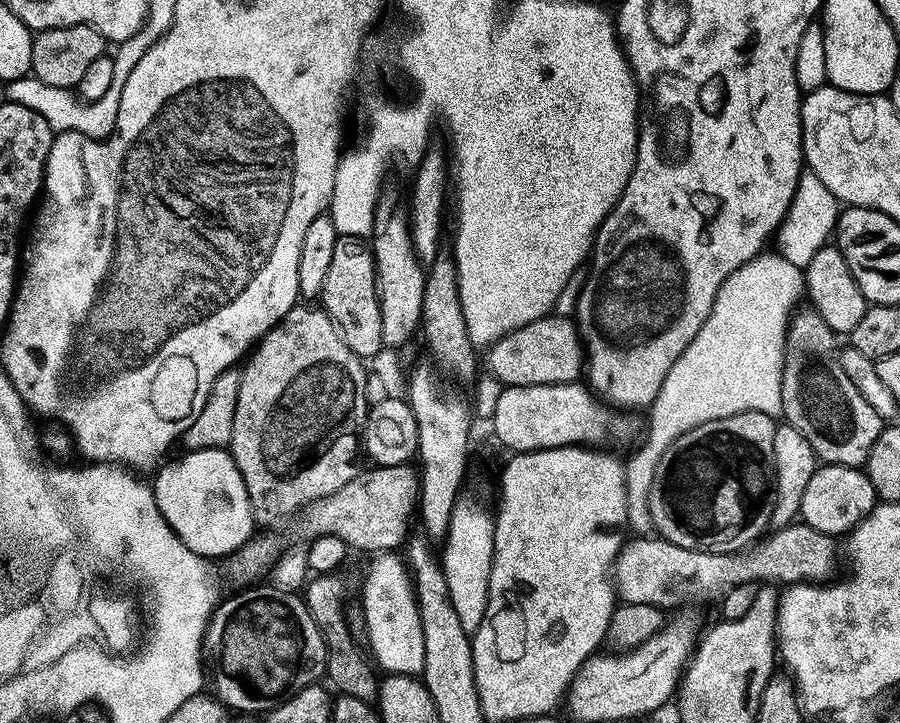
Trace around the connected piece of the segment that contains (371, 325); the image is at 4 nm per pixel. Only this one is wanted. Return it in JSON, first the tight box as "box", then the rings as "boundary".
{"box":[318,235,385,358],"boundary":[[[337,235],[330,270],[318,297],[328,317],[340,329],[346,346],[361,358],[376,356],[385,347],[382,339],[382,316],[376,293],[376,260],[371,247],[361,237]]]}

